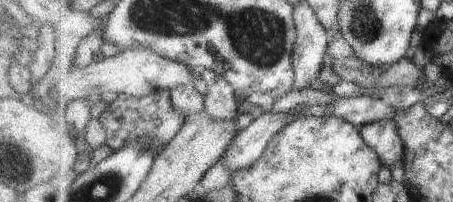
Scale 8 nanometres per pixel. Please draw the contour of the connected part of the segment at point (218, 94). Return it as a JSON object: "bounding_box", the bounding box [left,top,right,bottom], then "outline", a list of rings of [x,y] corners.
{"bounding_box":[205,77,239,121],"outline":[[[219,77],[217,81],[207,87],[205,96],[205,111],[217,121],[235,121],[239,116],[239,104],[235,100],[234,86]]]}

